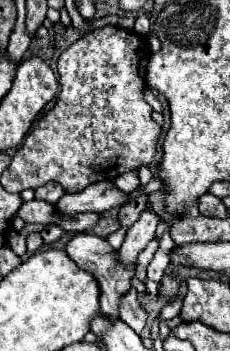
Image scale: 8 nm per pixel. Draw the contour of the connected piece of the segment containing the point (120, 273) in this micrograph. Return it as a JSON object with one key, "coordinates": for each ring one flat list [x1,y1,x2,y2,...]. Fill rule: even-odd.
{"coordinates":[[78,233,78,235,74,235,66,243,66,253,78,267,82,267,82,269,90,271,92,275,96,275,98,283,102,283,100,313,110,317,110,319,118,319,118,303,132,289,132,279,136,277,136,265,122,265,118,261,116,251,110,247,110,243,106,239,94,235,94,233]]}

